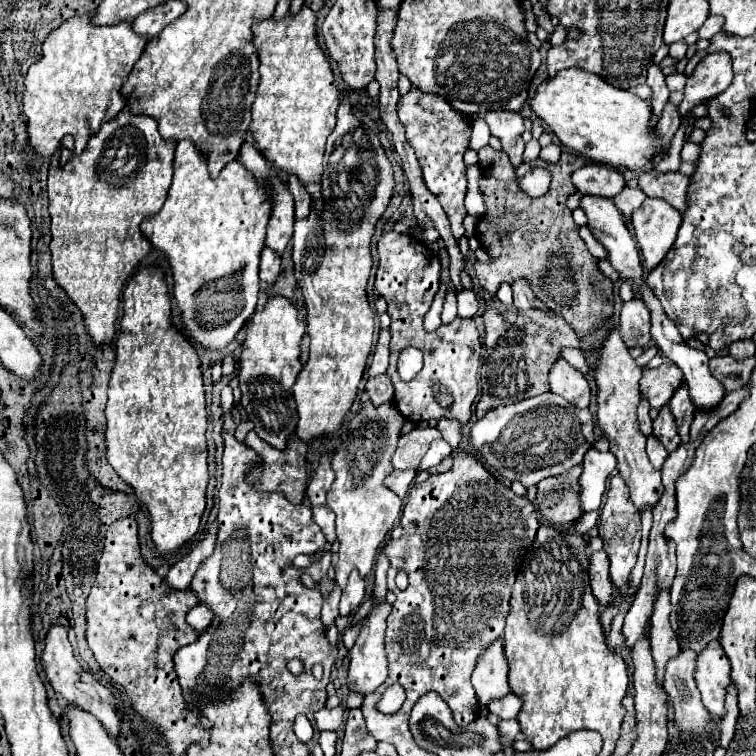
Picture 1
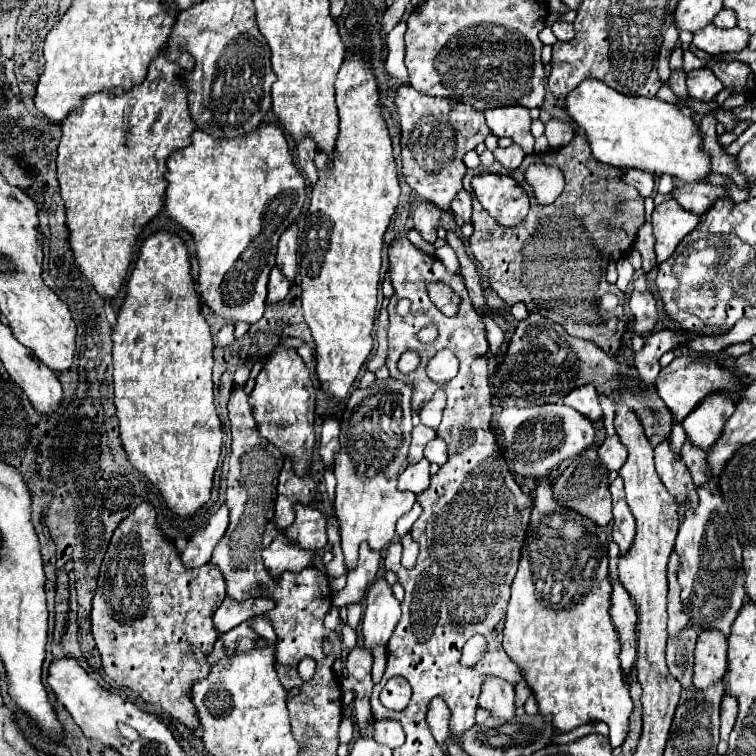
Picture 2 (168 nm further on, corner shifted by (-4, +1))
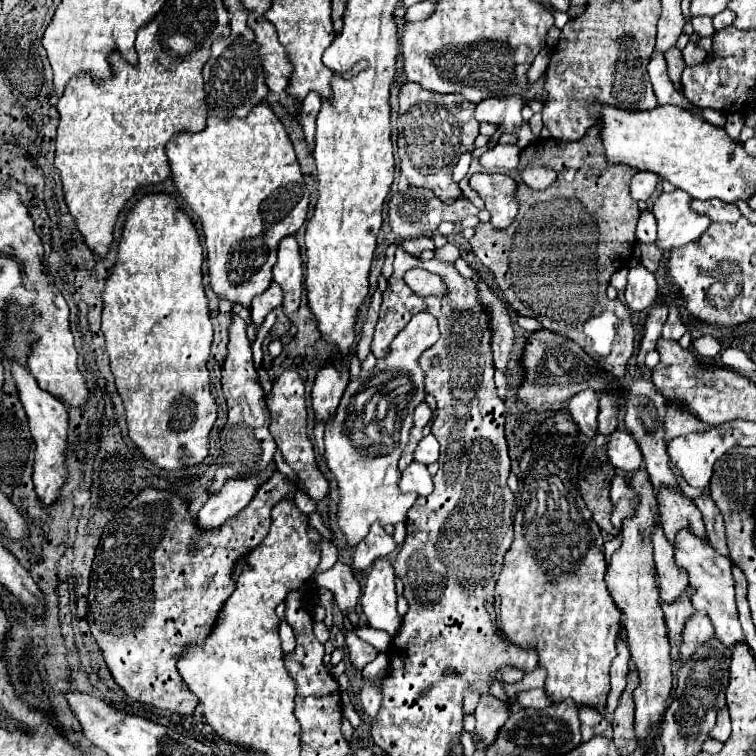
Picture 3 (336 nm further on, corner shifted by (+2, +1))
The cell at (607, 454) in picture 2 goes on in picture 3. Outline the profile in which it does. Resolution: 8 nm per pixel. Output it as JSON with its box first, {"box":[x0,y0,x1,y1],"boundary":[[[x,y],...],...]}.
{"box":[607,431,643,471],"boundary":[[[629,431],[611,433],[607,455],[609,455],[611,465],[623,471],[637,471],[643,463],[643,453],[639,451],[639,445]]]}

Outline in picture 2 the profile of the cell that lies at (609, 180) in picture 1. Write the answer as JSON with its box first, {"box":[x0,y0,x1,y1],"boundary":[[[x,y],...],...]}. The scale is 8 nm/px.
{"box":[621,169,653,197],"boundary":[[[623,169],[621,171],[621,181],[633,185],[643,197],[649,197],[653,193],[653,175],[647,171],[633,171],[633,169]]]}

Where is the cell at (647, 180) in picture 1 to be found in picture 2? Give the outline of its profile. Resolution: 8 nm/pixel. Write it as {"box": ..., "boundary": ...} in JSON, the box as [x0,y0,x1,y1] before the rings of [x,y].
{"box":[669,181,725,215],"boundary":[[[701,181],[701,183],[685,183],[683,187],[675,187],[669,195],[677,203],[681,203],[683,209],[695,215],[703,215],[713,205],[713,199],[719,199],[721,195],[725,195],[725,189]]]}

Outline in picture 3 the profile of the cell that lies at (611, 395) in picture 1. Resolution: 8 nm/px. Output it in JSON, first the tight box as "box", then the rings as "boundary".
{"box":[605,469,671,739],"boundary":[[[637,469],[631,479],[633,491],[639,495],[639,507],[635,509],[633,517],[627,517],[623,521],[621,529],[621,547],[613,553],[605,583],[609,593],[613,595],[617,607],[623,613],[625,631],[627,631],[627,643],[631,649],[631,659],[635,661],[639,669],[639,687],[635,689],[635,733],[637,739],[645,739],[649,731],[659,731],[661,715],[665,713],[667,701],[671,697],[671,657],[669,657],[669,639],[667,639],[667,627],[663,621],[663,609],[659,605],[659,585],[657,585],[657,573],[653,563],[653,551],[651,551],[651,527],[659,523],[659,505],[657,505],[657,491],[651,487],[651,481],[647,479],[647,471]]]}

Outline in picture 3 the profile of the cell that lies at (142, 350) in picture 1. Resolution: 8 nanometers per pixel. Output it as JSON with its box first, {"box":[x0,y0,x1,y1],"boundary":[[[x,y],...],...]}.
{"box":[101,193,217,471],"boundary":[[[155,193],[151,197],[141,197],[127,215],[117,261],[105,281],[101,331],[105,335],[115,385],[127,411],[129,437],[149,461],[165,471],[201,463],[209,451],[207,435],[217,419],[217,403],[209,389],[207,371],[213,325],[209,319],[201,265],[203,247],[189,215],[183,213],[173,197]]]}

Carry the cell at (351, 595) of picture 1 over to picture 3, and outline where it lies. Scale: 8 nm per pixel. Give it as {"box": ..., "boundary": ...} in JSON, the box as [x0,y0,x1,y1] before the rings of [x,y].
{"box":[353,523,397,571],"boundary":[[[375,523],[371,527],[371,531],[367,533],[367,537],[355,547],[353,553],[353,567],[357,571],[363,571],[365,567],[371,567],[371,563],[377,557],[389,555],[397,549],[397,543],[393,541],[393,535],[389,535],[381,523]]]}

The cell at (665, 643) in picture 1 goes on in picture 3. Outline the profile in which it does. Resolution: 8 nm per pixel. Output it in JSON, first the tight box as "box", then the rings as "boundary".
{"box":[651,525,689,603],"boundary":[[[659,525],[653,527],[651,543],[653,543],[653,549],[655,549],[655,569],[657,569],[661,599],[665,603],[673,603],[681,595],[683,587],[689,585],[687,571],[675,563],[673,547],[665,539],[663,529]]]}

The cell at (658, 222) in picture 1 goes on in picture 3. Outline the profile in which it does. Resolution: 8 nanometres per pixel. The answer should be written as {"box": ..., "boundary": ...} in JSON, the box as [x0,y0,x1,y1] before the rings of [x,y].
{"box":[653,189,711,251],"boundary":[[[675,189],[673,193],[663,193],[655,201],[653,215],[659,225],[655,243],[659,249],[669,251],[691,243],[699,239],[699,235],[703,235],[703,231],[711,225],[709,217],[699,215],[691,209],[691,201],[693,197],[681,189]]]}

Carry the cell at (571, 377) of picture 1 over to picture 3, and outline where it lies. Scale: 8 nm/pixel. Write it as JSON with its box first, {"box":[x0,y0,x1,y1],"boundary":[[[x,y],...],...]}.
{"box":[567,389,599,437],"boundary":[[[585,389],[569,399],[567,409],[571,411],[571,419],[579,425],[579,429],[587,437],[595,437],[597,433],[597,413],[599,413],[599,399],[593,389]]]}

